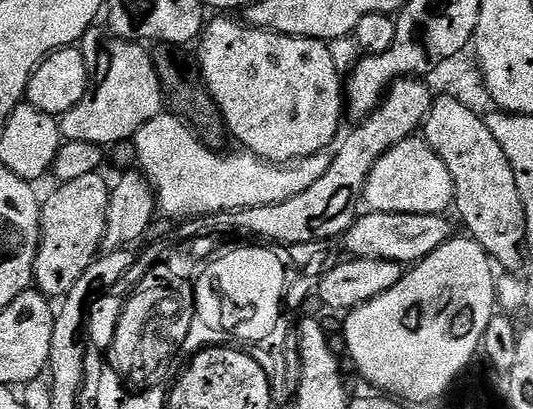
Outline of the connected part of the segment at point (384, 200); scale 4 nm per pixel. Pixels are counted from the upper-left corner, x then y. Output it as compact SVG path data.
M410 139L391 147L371 167L363 201L375 213L439 213L454 204L451 171L423 139Z

